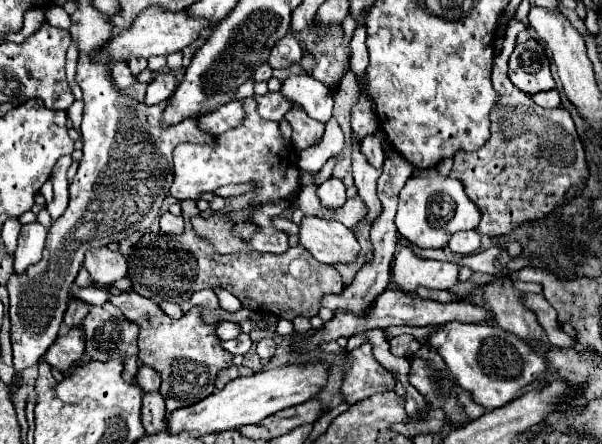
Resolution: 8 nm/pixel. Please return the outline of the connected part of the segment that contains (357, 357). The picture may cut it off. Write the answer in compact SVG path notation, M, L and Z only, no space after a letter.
M364 343L362 347L354 349L350 357L352 361L342 385L346 403L352 405L352 403L358 403L362 397L370 397L374 393L394 389L396 377L374 359L370 343Z

